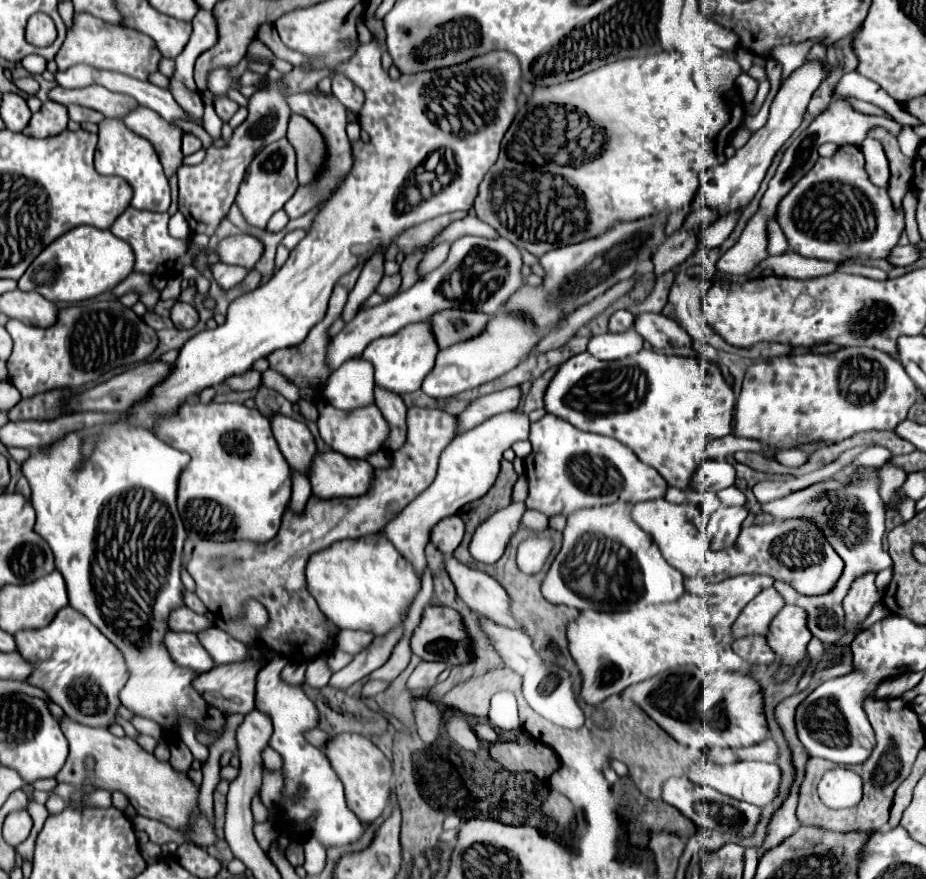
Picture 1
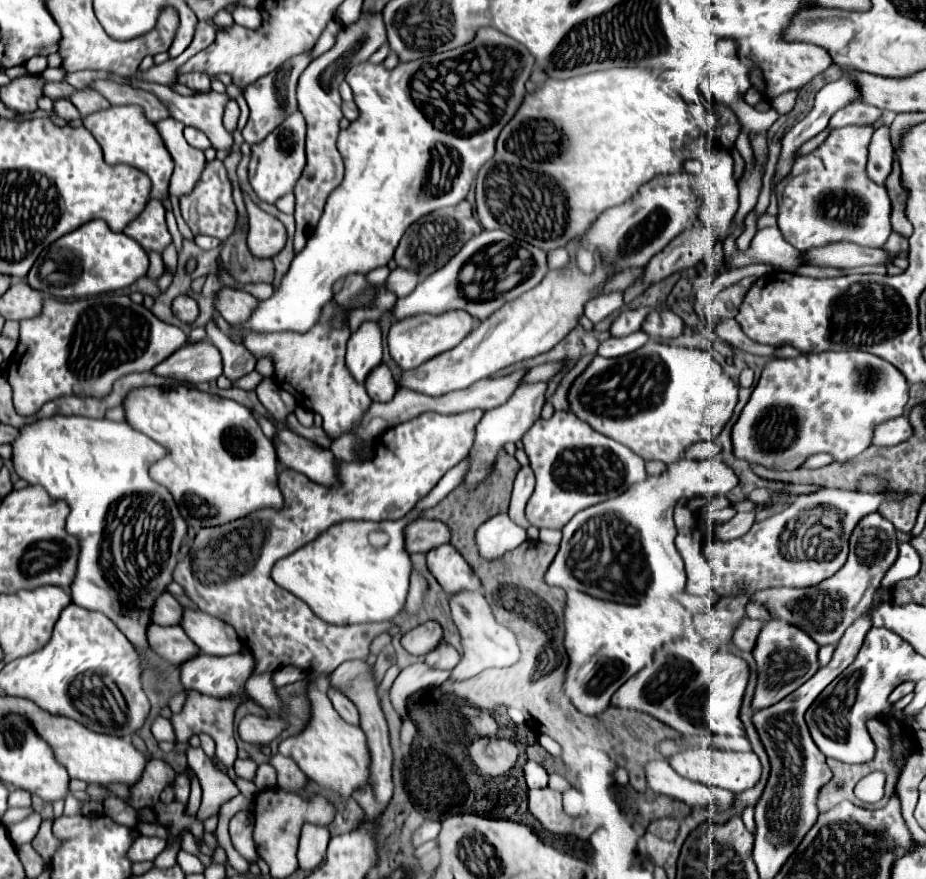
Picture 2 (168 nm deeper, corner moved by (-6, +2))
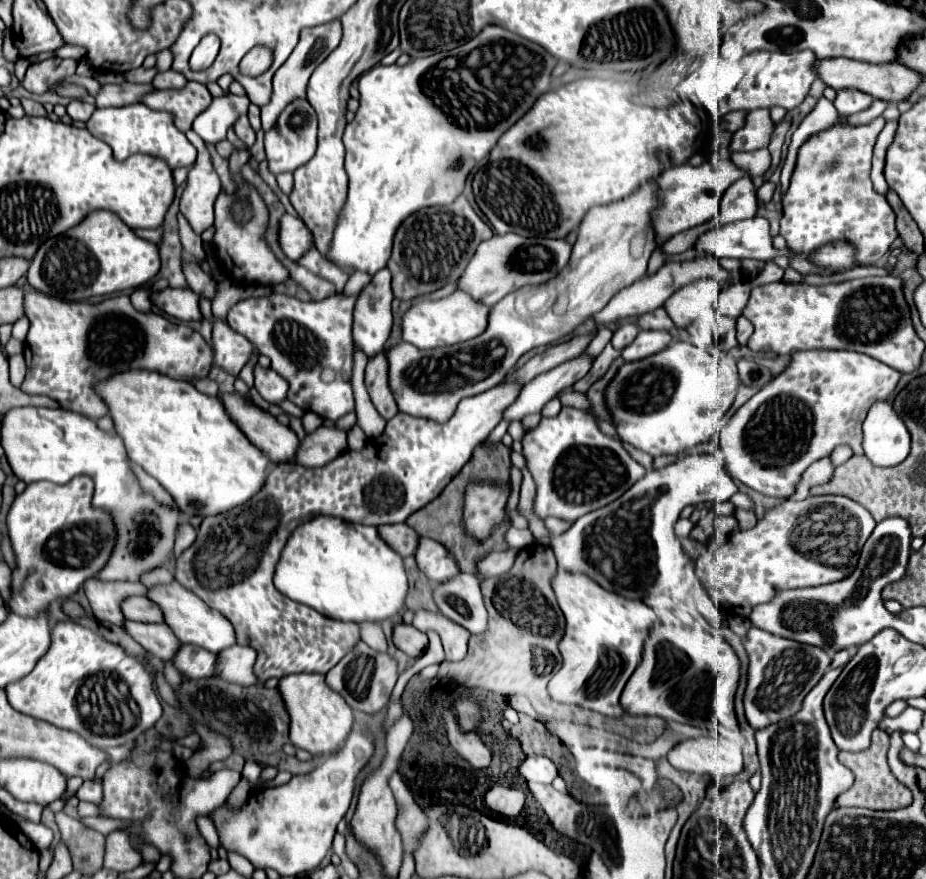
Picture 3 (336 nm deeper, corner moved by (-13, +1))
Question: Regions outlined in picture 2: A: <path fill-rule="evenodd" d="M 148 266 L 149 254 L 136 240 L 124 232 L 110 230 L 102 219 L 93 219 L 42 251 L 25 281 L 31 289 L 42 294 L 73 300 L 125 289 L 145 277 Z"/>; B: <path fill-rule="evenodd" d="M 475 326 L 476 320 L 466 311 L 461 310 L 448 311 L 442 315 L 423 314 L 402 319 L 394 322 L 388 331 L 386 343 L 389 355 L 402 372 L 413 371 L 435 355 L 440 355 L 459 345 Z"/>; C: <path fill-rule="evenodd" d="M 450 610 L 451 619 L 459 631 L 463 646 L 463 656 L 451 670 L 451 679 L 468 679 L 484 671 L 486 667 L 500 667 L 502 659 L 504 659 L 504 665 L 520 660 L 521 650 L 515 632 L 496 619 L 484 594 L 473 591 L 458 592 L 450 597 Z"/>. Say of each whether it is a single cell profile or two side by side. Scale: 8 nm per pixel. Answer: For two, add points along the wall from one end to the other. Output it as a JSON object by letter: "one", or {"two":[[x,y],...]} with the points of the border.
{"A":"one","B":"one","C":"one"}

